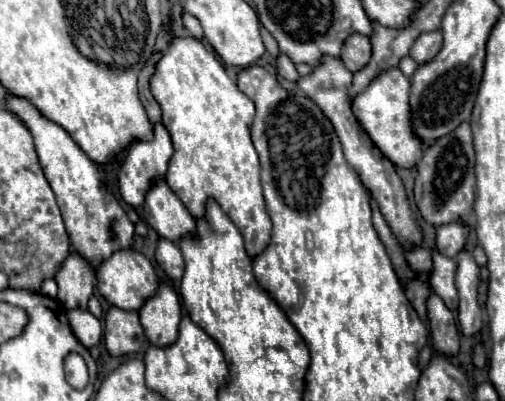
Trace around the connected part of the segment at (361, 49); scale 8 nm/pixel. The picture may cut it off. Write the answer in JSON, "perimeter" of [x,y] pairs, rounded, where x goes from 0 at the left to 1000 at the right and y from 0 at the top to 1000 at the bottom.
{"perimeter":[[[697,85],[677,120],[677,155],[693,180],[709,180],[717,175],[737,145],[737,110],[733,95],[717,90],[717,85]]]}

